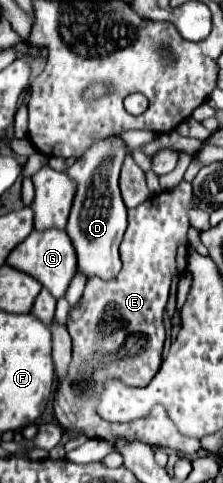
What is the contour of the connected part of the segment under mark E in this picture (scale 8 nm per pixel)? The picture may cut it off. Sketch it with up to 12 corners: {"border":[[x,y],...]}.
{"border":[[191,185],[129,209],[119,275],[69,311],[63,429],[193,455],[167,417],[107,423],[99,379],[145,387],[187,253]]}

